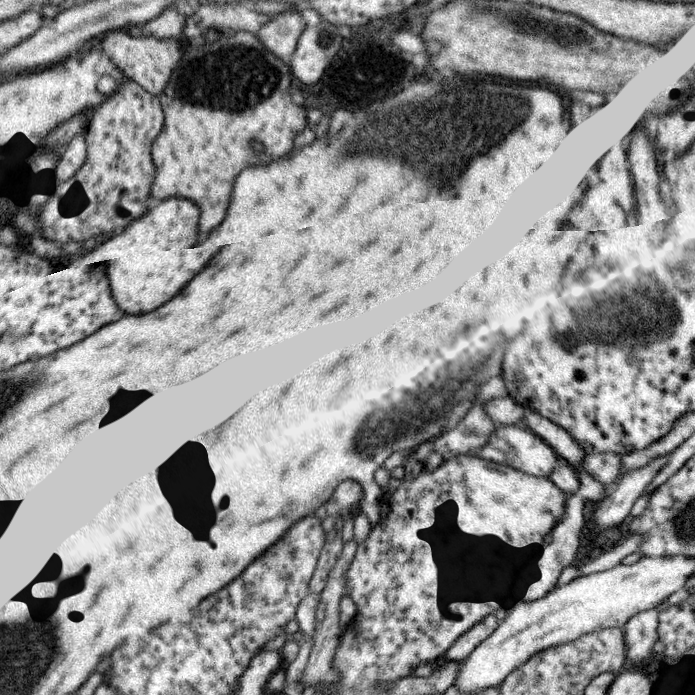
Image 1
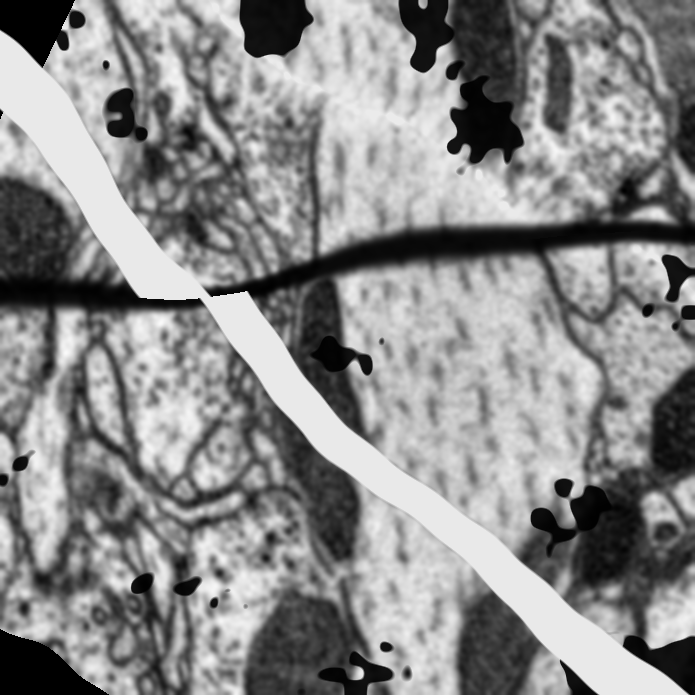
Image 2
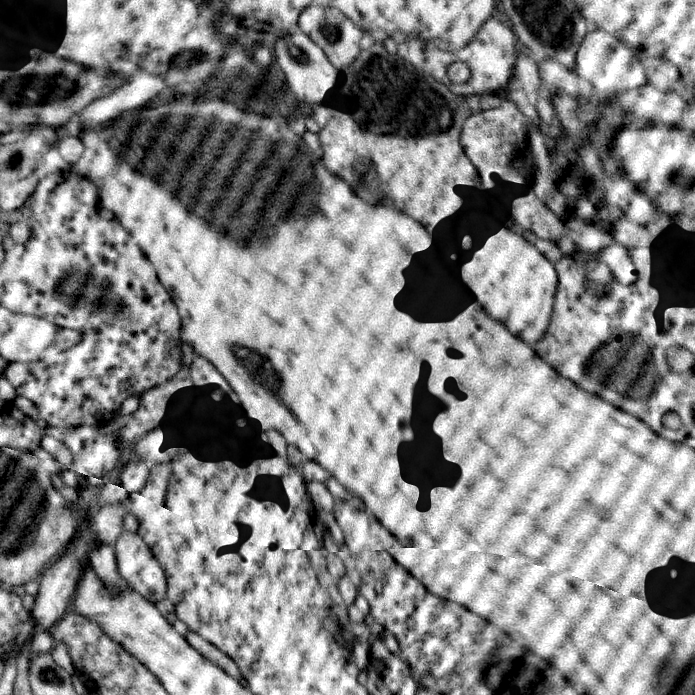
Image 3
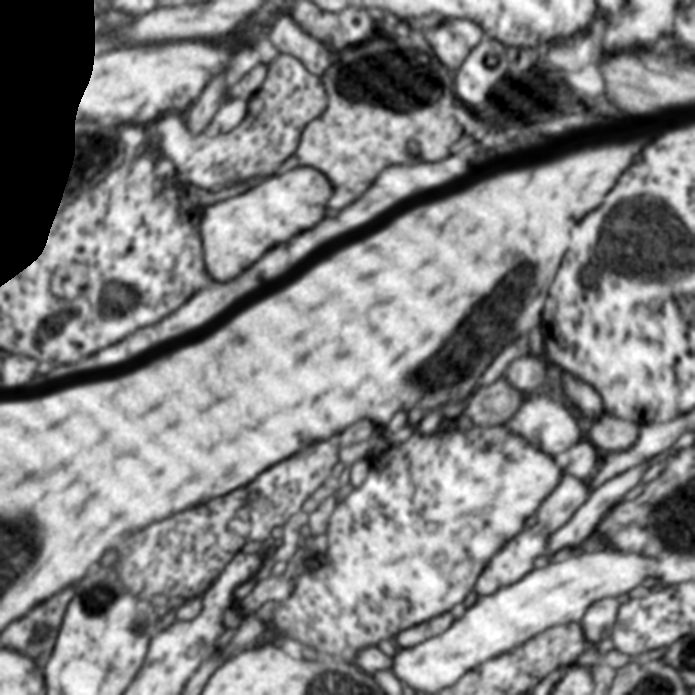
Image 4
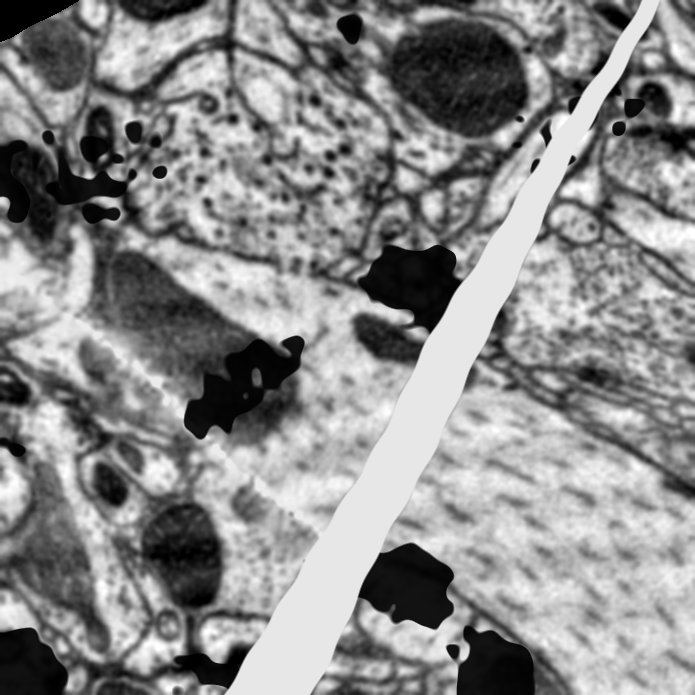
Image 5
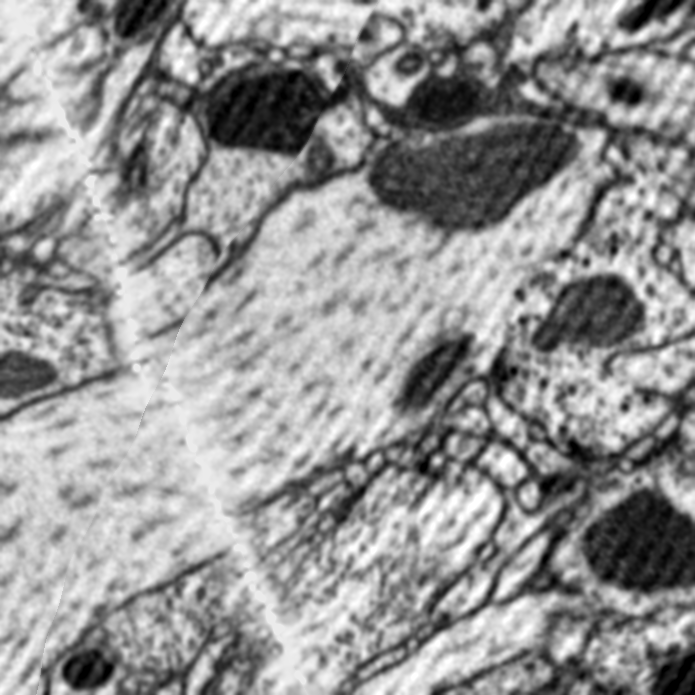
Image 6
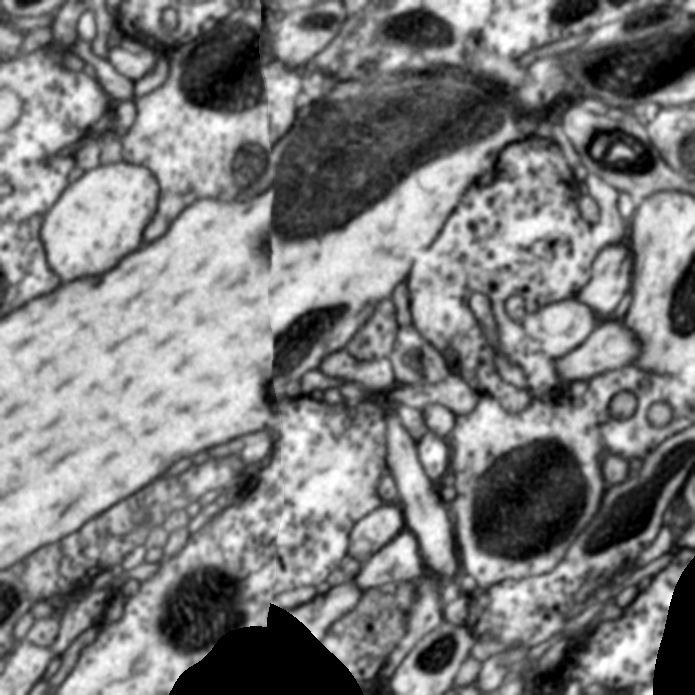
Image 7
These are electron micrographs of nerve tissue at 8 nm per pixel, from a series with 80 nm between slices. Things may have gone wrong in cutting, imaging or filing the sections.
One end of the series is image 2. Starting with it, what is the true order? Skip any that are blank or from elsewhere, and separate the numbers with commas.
2, 1, 4, 6, 3, 5, 7

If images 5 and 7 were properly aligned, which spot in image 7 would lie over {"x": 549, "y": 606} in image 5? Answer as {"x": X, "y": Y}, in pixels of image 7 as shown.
{"x": 44, "y": 347}

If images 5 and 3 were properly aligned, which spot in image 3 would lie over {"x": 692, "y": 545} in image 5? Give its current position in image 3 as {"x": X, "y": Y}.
{"x": 452, "y": 559}

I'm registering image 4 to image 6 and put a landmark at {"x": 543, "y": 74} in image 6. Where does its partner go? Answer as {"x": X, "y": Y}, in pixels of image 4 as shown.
{"x": 623, "y": 83}

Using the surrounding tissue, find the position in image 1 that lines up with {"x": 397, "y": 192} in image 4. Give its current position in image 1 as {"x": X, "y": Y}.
{"x": 254, "y": 207}

